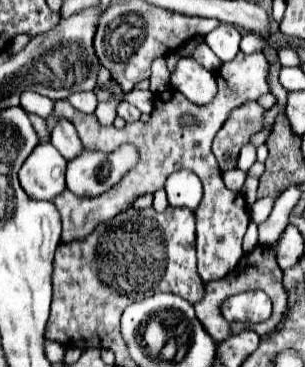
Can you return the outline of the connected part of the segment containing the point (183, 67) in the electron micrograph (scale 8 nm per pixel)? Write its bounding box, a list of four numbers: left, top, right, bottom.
[170,57,218,105]

